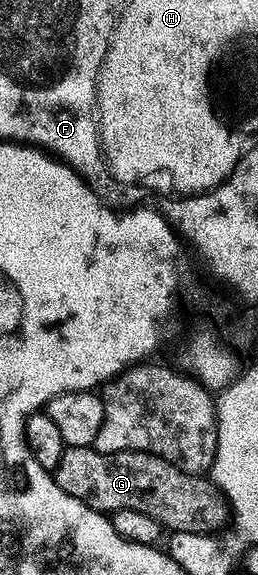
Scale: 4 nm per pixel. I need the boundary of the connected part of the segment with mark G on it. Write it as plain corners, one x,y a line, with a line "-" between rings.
65,447
51,476
63,493
91,509
102,513
136,509
138,513
147,513
147,517
155,517
162,528
173,533
213,533
227,519
222,500
214,494
208,482
204,483
204,478
188,475
163,461
160,455
149,455
145,451
104,455
92,447

